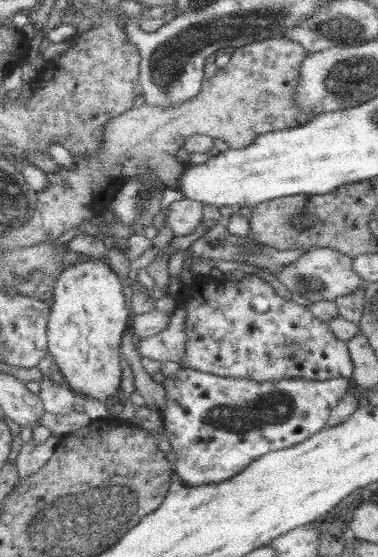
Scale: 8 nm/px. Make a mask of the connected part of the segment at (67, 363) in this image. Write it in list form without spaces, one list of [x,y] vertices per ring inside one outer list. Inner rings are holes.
[[[84,255],[85,258],[77,264],[68,265],[55,280],[54,303],[51,308],[48,323],[48,337],[50,338],[50,355],[65,376],[68,385],[73,391],[79,393],[79,397],[94,397],[101,401],[107,401],[120,391],[121,379],[123,379],[122,338],[130,330],[130,322],[133,313],[127,307],[127,295],[123,295],[123,283],[119,275],[111,269],[106,256],[101,255],[94,259]]]

